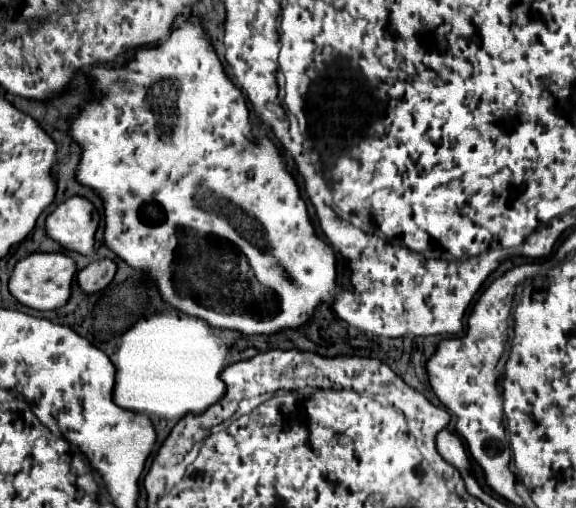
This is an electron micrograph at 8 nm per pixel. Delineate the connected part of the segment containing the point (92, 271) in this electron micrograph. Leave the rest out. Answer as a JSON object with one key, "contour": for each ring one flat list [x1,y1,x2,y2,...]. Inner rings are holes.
{"contour":[[99,259,97,263,91,263,83,271,79,271,79,275,77,275,79,287,85,293,101,291,101,289,105,289,111,283,111,279,115,277,115,271,117,271,115,261,111,261,111,259]]}

